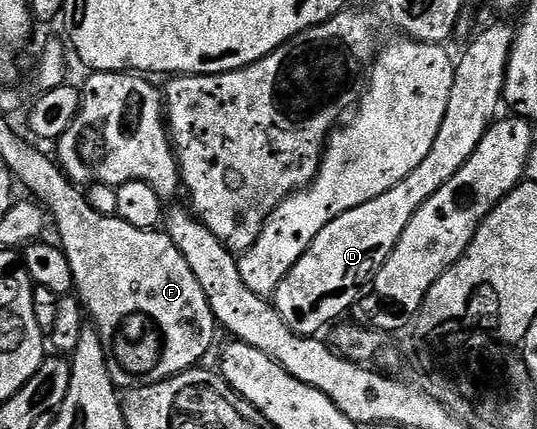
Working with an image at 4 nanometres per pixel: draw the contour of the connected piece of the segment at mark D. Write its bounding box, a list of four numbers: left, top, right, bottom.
[274,25,516,337]

